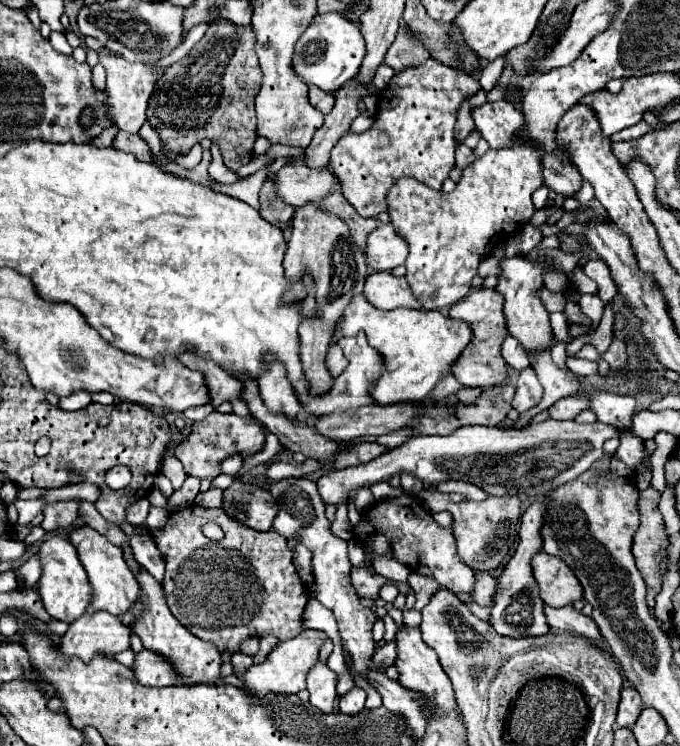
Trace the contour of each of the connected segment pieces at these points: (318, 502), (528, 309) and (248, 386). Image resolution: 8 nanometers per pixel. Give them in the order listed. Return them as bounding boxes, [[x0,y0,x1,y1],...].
[[266,479,376,677],[496,257,554,353],[240,381,338,461]]

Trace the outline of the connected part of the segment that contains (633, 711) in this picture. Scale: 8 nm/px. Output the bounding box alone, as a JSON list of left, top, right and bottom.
[616,689,642,729]

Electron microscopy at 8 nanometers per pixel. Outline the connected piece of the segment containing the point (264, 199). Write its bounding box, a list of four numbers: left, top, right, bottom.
[259,176,294,223]

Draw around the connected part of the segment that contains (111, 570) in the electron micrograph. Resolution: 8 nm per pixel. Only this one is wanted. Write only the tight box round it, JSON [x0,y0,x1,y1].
[70,527,140,617]

